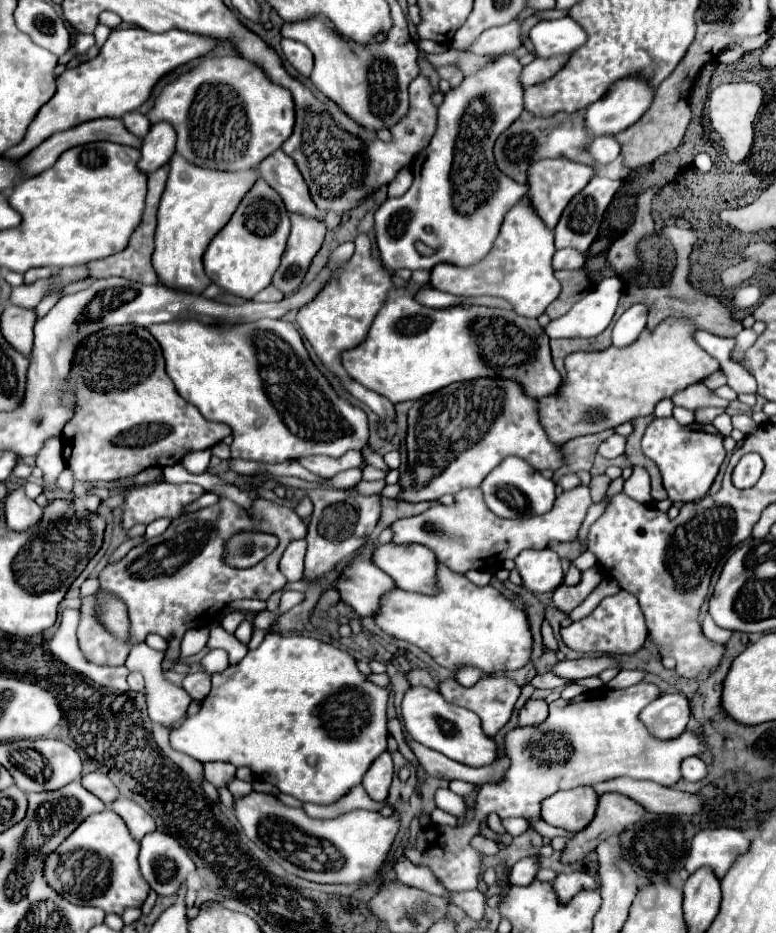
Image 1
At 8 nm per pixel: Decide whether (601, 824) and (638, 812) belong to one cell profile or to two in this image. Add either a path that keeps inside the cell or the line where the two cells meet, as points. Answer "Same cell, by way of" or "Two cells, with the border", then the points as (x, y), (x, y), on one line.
Same cell, by way of (619, 816)

